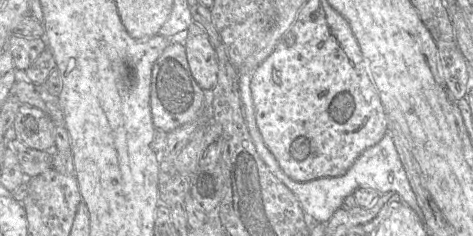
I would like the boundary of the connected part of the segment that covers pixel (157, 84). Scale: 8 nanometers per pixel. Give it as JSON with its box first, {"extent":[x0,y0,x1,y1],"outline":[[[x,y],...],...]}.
{"extent":[150,41,205,133],"outline":[[[172,41],[152,67],[150,85],[150,110],[156,130],[167,133],[179,126],[195,121],[205,106],[204,91],[194,80],[183,43]]]}

